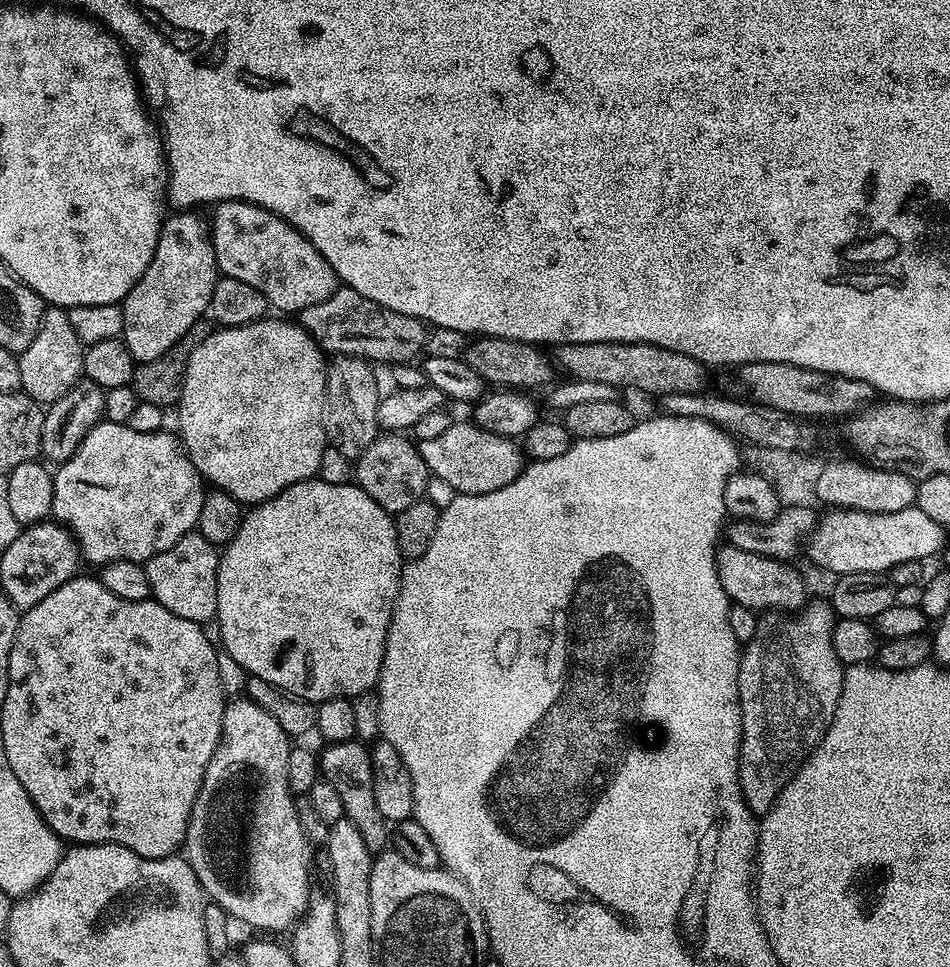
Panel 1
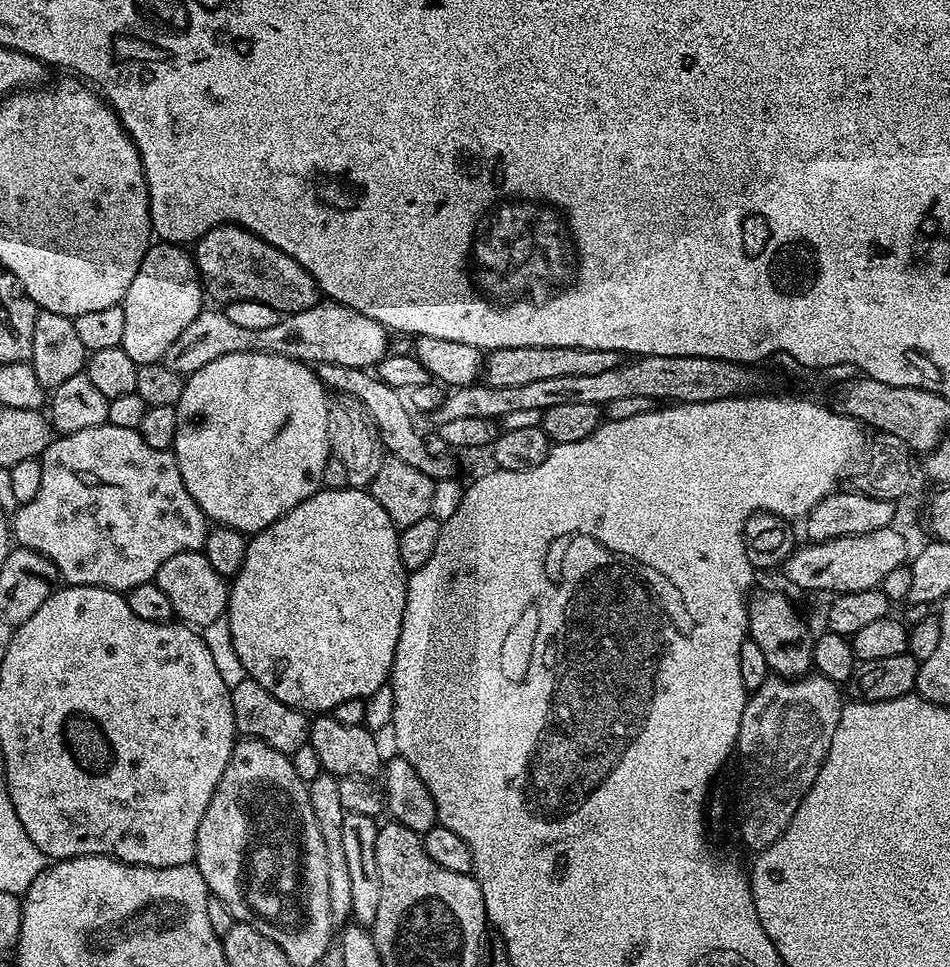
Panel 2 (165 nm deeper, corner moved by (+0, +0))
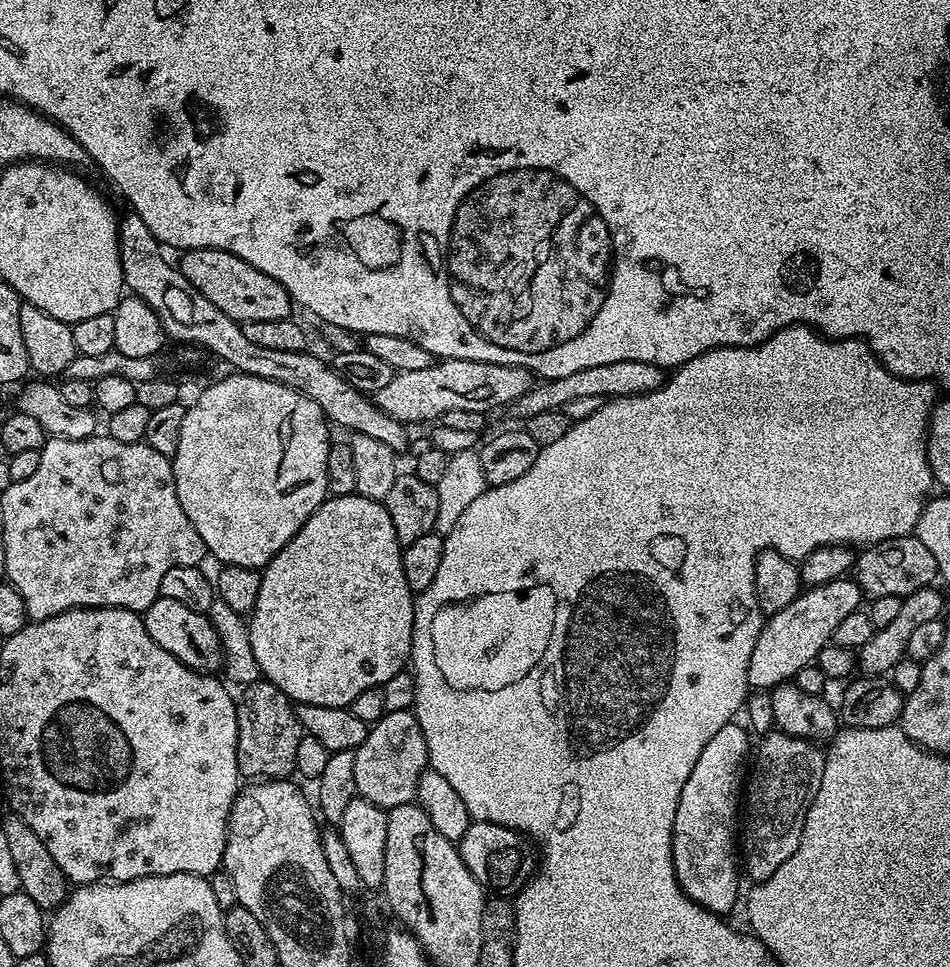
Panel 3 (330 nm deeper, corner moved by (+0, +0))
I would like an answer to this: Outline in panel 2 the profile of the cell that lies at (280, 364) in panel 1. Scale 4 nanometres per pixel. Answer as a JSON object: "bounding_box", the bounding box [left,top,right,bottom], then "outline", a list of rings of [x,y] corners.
{"bounding_box":[171,352,330,534],"outline":[[[265,352],[222,354],[222,358],[214,358],[214,362],[206,362],[206,366],[202,366],[202,370],[192,373],[185,379],[182,398],[178,398],[178,402],[174,406],[178,414],[178,430],[174,434],[171,451],[178,462],[182,482],[186,482],[186,490],[190,490],[190,498],[194,498],[194,502],[198,502],[198,506],[213,525],[233,528],[245,534],[255,534],[266,530],[266,526],[278,522],[278,518],[282,518],[290,510],[294,510],[294,506],[298,506],[298,502],[321,491],[324,483],[322,470],[326,470],[326,462],[330,455],[328,446],[329,399],[329,389],[325,388],[319,375],[305,361]]]}

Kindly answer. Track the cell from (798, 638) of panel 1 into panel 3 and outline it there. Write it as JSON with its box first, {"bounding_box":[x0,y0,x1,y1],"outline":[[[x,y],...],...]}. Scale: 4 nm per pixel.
{"bounding_box":[742,730,826,882],"outline":[[[779,730],[767,733],[761,740],[760,749],[754,752],[756,765],[751,765],[742,792],[742,868],[752,882],[770,878],[798,850],[804,819],[818,786],[822,786],[826,755],[819,743]]]}

